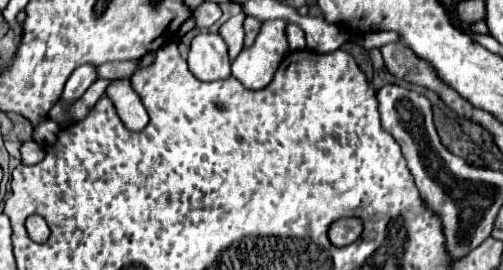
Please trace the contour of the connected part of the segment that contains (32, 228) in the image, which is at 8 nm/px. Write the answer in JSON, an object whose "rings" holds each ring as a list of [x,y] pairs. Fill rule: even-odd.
{"rings":[[[36,214],[30,216],[26,220],[26,228],[28,228],[28,234],[30,234],[30,238],[34,242],[46,242],[48,240],[50,230],[48,230],[48,224],[46,224],[46,220],[42,216],[36,216]]]}

